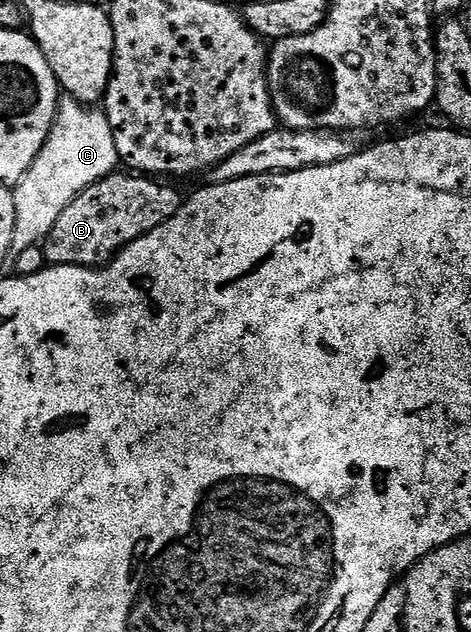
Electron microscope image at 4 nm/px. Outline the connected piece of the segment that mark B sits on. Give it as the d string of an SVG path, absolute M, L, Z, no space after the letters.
M117 171L108 177L101 179L97 185L82 193L62 215L58 217L58 223L48 232L48 236L42 242L44 259L48 265L91 265L99 267L112 260L120 250L134 243L142 235L154 231L162 223L166 223L180 210L182 196L176 189L168 185L159 185L159 180L149 179L144 175L133 175L128 171Z

